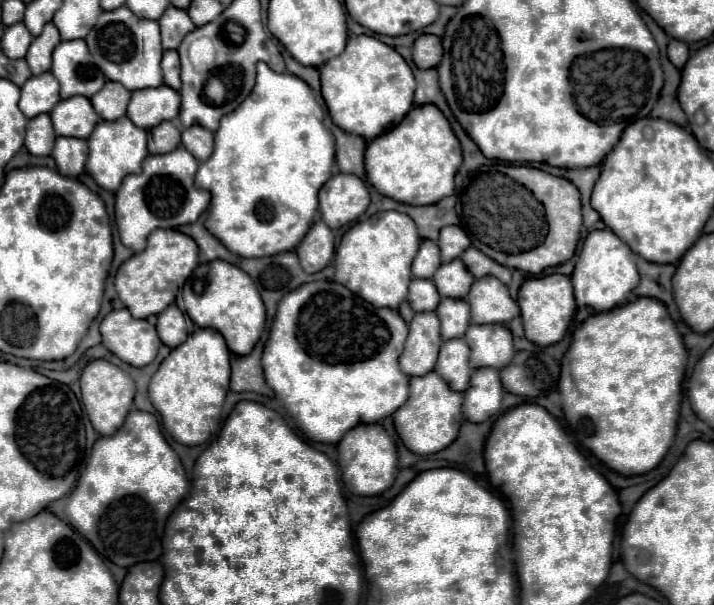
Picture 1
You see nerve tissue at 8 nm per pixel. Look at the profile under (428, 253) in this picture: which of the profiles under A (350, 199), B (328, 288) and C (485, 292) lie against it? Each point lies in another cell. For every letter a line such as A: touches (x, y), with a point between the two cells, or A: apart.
A: apart
B: apart
C: apart

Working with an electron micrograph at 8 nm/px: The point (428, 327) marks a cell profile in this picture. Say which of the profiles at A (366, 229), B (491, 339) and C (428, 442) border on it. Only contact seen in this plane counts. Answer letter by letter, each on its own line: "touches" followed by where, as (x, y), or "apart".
A: apart
B: apart
C: touches (421, 375)

